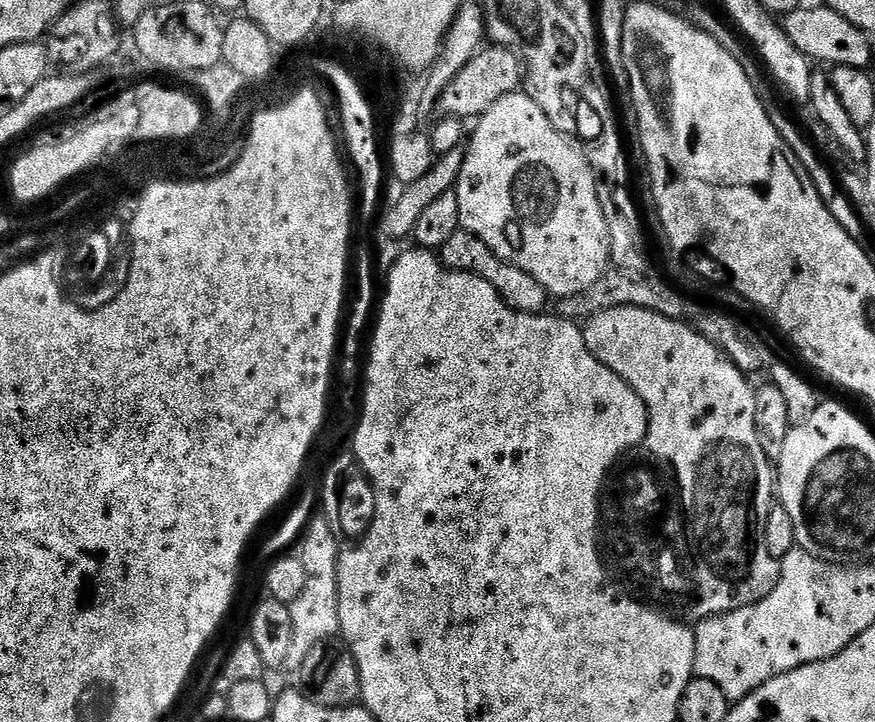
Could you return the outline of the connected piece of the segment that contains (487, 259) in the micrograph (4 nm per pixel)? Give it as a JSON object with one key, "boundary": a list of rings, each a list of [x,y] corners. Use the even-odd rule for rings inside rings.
{"boundary":[[[463,230],[450,234],[450,238],[446,238],[446,242],[438,249],[438,255],[445,268],[454,268],[457,272],[472,272],[478,278],[490,282],[490,286],[494,286],[503,300],[522,314],[539,316],[547,309],[544,307],[550,304],[548,291],[536,278],[526,274],[526,270],[498,258],[498,254],[494,254],[494,250],[490,250],[490,246],[486,246],[486,242],[482,242],[482,238],[474,234]]]}

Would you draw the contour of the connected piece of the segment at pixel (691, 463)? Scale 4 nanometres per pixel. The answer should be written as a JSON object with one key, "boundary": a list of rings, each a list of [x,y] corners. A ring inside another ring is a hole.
{"boundary":[[[607,308],[596,316],[589,318],[583,325],[582,331],[590,354],[594,354],[594,358],[598,358],[598,362],[605,364],[611,372],[618,374],[618,378],[625,380],[634,390],[634,394],[638,394],[638,398],[642,398],[642,402],[648,411],[647,451],[649,453],[653,452],[653,454],[651,453],[653,457],[661,456],[668,463],[665,465],[675,472],[678,478],[678,486],[682,494],[682,506],[684,507],[686,548],[688,544],[689,550],[692,551],[691,563],[698,570],[698,575],[700,576],[700,597],[702,602],[695,608],[695,616],[700,621],[708,620],[712,616],[733,612],[739,608],[756,604],[762,598],[766,598],[773,586],[776,585],[776,578],[780,574],[779,563],[774,558],[770,558],[770,554],[766,554],[764,543],[760,541],[762,521],[764,521],[766,514],[772,508],[774,497],[777,495],[776,473],[773,461],[769,460],[766,454],[762,452],[761,447],[758,446],[757,431],[754,426],[756,393],[753,385],[748,385],[749,377],[741,372],[739,368],[733,366],[732,361],[715,344],[711,344],[693,325],[691,328],[688,322],[684,320],[671,320],[650,310],[642,310],[641,308]]]}

